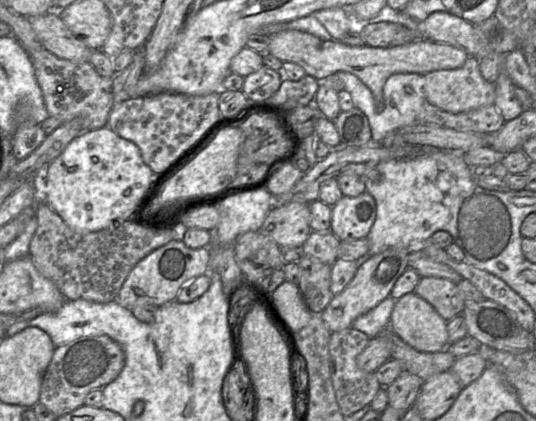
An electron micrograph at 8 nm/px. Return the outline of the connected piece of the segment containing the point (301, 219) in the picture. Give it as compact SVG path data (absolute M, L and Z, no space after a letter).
M290 202L271 208L259 231L271 237L279 246L301 248L312 232L309 204L305 202Z

